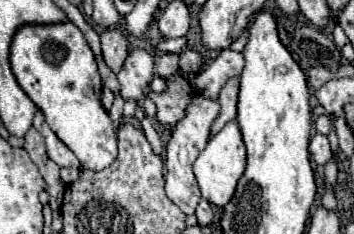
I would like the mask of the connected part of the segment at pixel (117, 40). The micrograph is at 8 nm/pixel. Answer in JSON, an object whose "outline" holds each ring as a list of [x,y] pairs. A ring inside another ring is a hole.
{"outline":[[[106,29],[100,33],[100,43],[102,43],[102,57],[104,63],[118,73],[126,61],[128,55],[128,41],[126,35],[120,29]]]}

